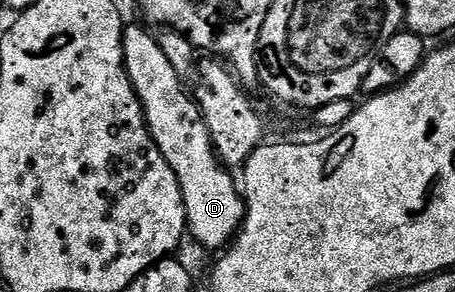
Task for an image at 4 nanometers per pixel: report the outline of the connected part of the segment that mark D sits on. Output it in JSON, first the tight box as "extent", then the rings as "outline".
{"extent":[123,26,245,252],"outline":[[[128,26],[124,30],[123,66],[143,107],[149,133],[181,185],[190,238],[192,235],[201,246],[218,252],[239,234],[245,214],[245,199],[240,188],[239,191],[235,188],[235,179],[231,176],[234,174],[215,154],[198,102],[183,92],[184,80],[179,78],[177,69],[169,65],[169,57],[165,57],[158,38],[154,34],[151,36],[146,26],[143,27]]]}

